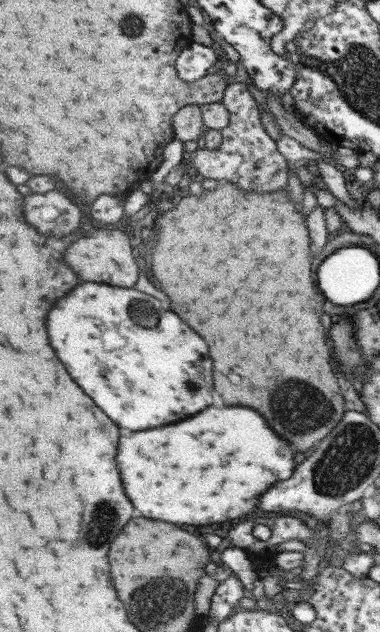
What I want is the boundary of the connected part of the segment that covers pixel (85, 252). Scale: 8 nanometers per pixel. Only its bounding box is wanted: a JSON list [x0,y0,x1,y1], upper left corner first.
[69,230,139,288]

